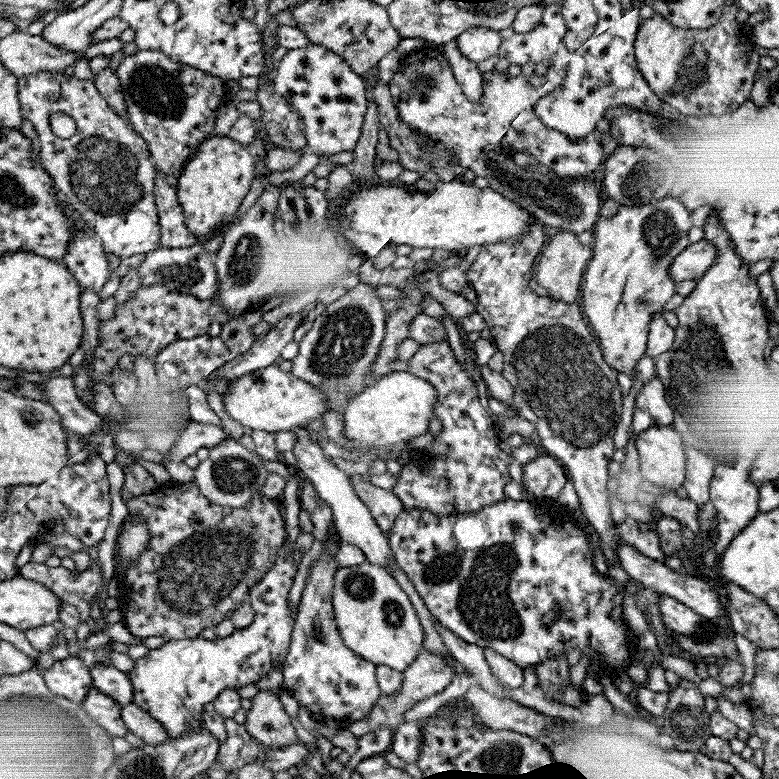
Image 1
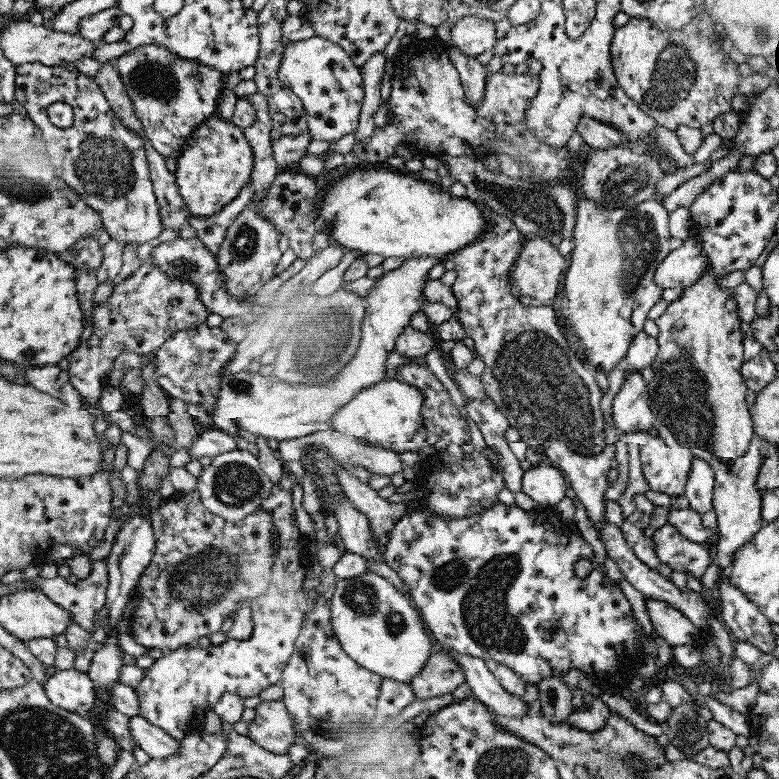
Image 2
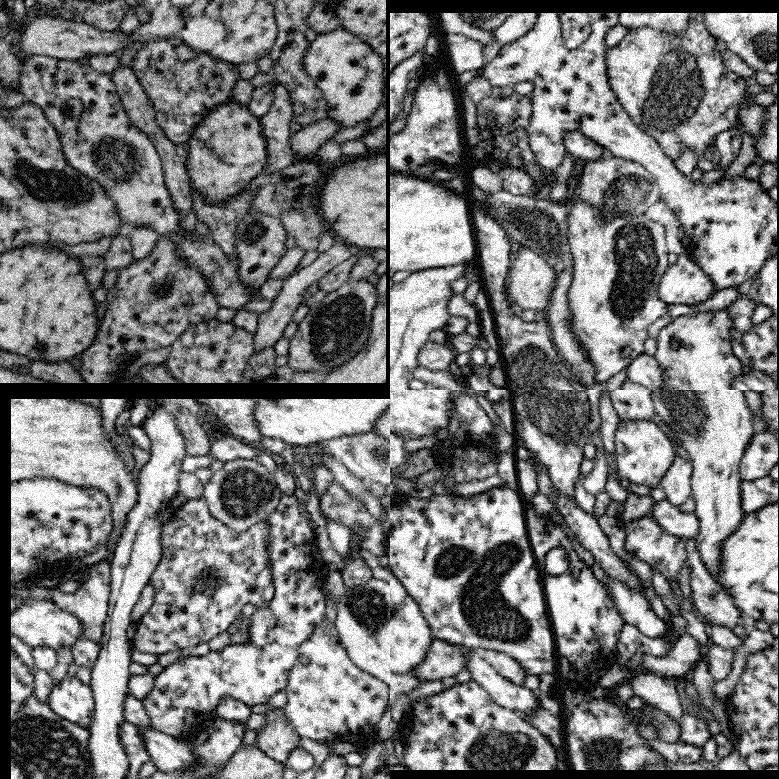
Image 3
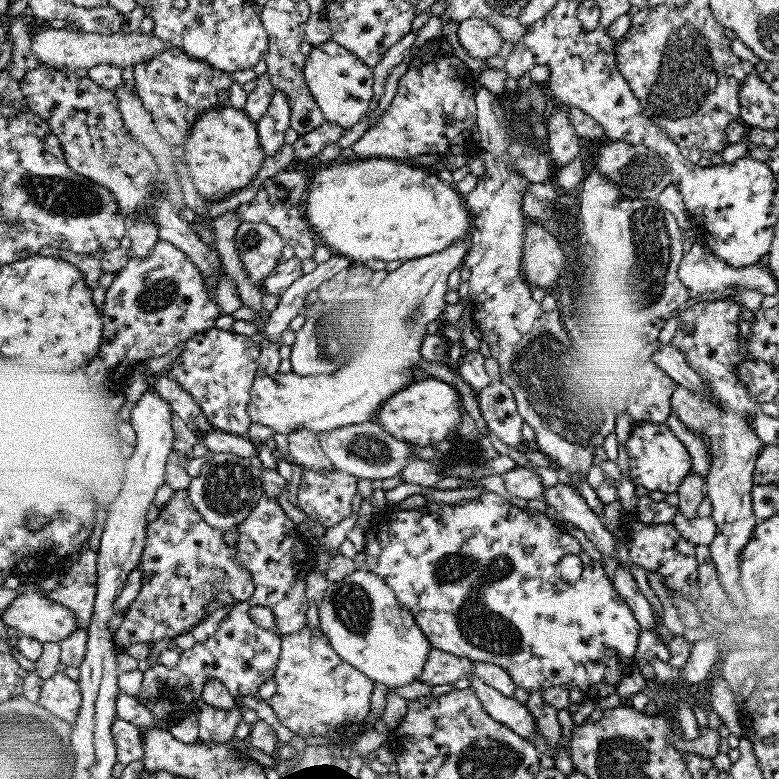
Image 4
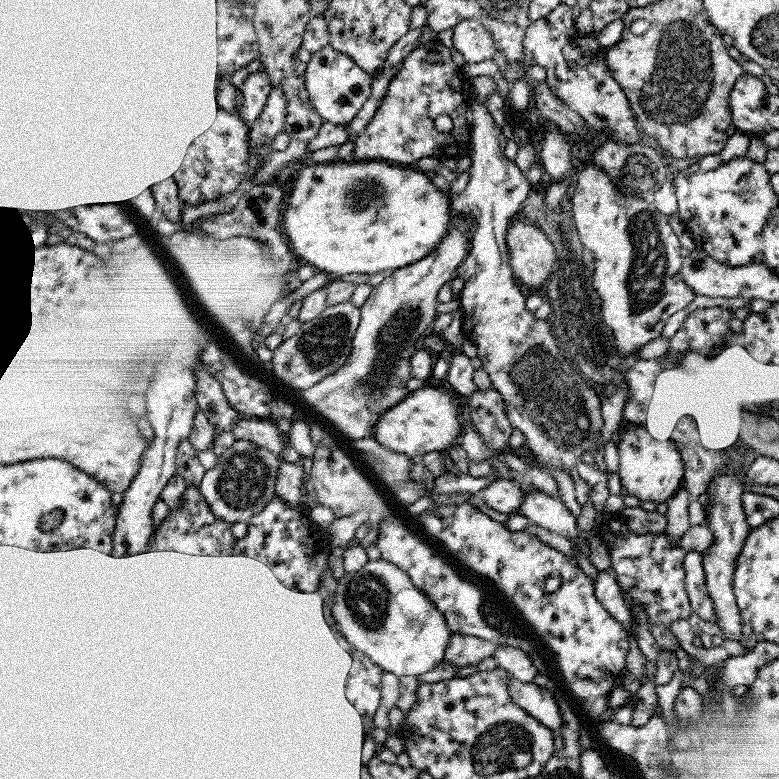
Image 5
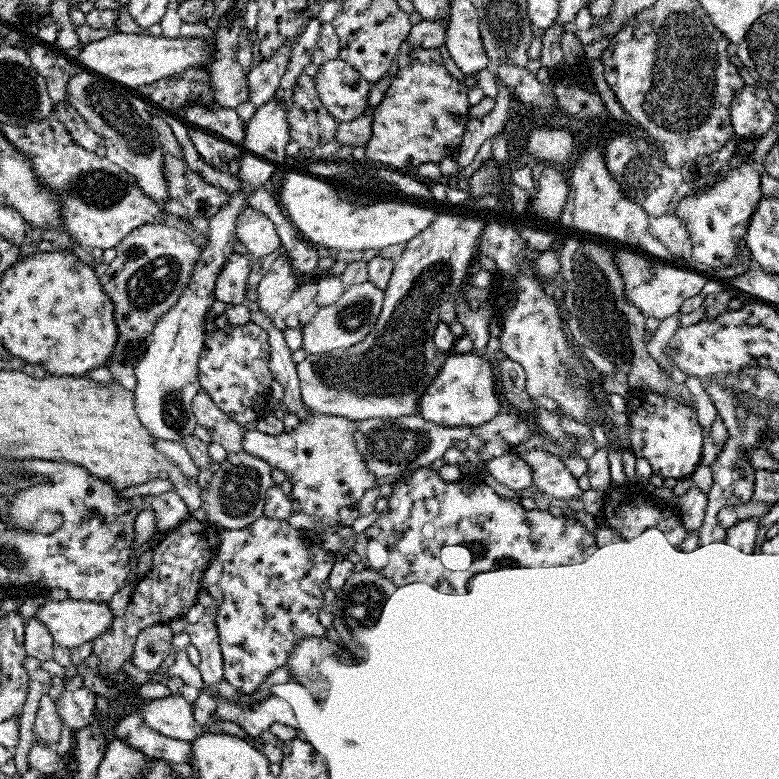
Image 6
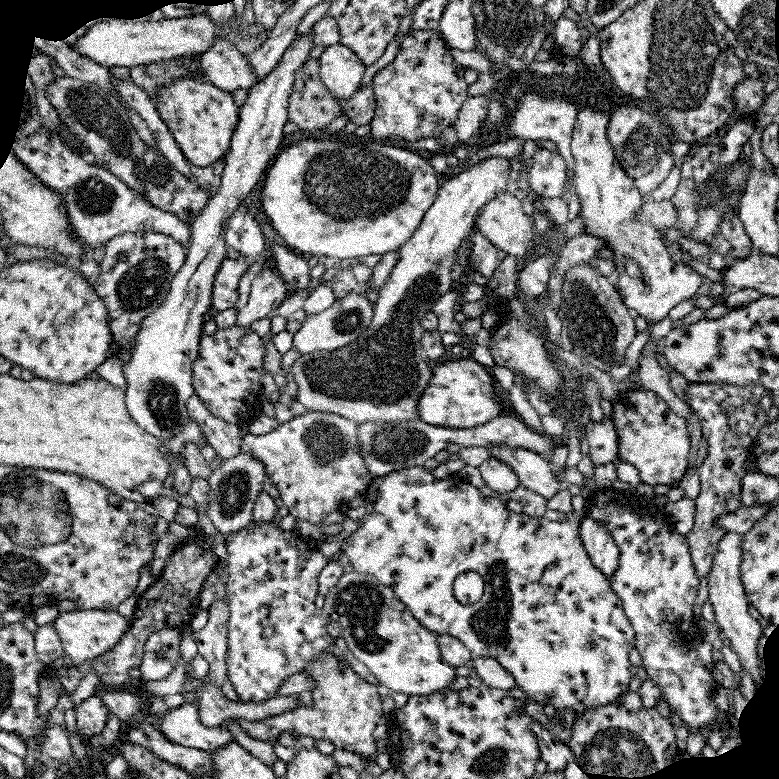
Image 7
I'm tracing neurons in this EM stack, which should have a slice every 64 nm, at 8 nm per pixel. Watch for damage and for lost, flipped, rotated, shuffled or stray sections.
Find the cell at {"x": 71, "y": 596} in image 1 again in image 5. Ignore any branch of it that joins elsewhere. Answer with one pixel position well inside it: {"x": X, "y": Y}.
{"x": 41, "y": 519}

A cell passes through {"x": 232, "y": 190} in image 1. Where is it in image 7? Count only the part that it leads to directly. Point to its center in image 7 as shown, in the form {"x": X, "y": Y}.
{"x": 201, "y": 118}

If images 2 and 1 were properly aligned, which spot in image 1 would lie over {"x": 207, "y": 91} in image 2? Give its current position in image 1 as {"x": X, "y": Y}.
{"x": 207, "y": 101}

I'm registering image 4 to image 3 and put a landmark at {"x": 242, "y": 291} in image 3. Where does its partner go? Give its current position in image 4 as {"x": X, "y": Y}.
{"x": 243, "y": 299}

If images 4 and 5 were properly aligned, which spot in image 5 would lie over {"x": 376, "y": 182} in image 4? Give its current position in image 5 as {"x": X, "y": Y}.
{"x": 368, "y": 189}

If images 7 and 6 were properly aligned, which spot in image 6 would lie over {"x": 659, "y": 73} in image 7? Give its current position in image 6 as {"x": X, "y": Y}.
{"x": 663, "y": 91}

